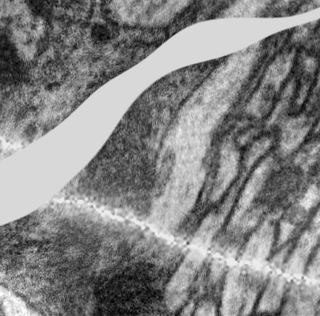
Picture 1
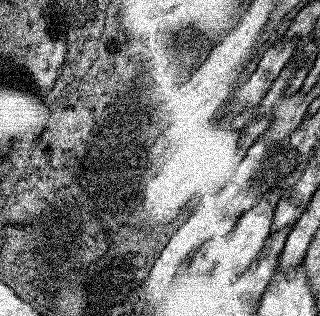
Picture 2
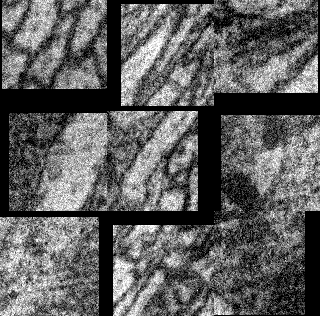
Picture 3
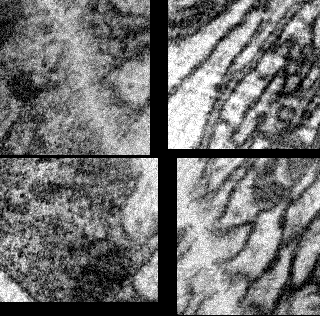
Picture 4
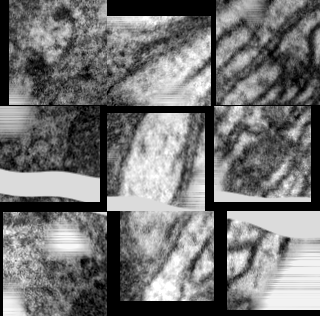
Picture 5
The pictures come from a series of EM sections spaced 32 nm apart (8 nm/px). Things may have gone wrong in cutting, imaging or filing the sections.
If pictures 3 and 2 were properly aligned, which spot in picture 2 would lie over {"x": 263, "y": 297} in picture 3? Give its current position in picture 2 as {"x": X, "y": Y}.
{"x": 67, "y": 305}

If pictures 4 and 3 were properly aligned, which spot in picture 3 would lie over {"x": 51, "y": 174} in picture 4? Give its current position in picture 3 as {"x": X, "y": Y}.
{"x": 40, "y": 293}

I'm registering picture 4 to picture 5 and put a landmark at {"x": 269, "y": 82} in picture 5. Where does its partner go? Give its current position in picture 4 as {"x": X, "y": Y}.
{"x": 270, "y": 76}

